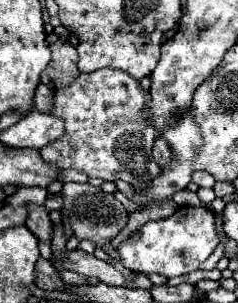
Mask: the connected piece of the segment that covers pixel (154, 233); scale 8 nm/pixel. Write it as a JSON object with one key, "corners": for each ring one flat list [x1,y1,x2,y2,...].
{"corners":[[179,207,171,217,149,221,139,227,139,241,125,241,117,253,121,263,135,273,159,273,169,277,187,275,215,251,219,237,215,231,215,215,205,207]]}

